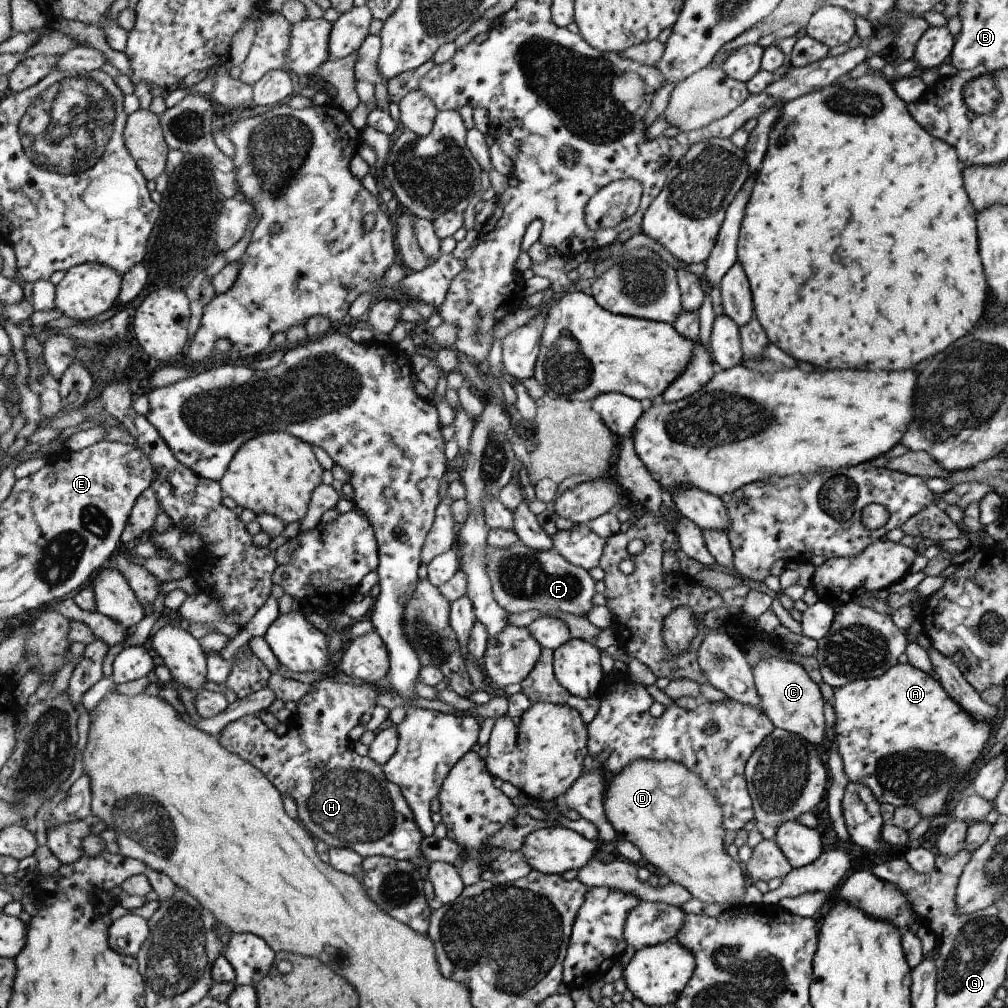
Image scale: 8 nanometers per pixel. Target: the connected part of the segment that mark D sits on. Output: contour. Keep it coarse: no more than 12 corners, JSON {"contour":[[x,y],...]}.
{"contour":[[671,760],[602,796],[616,840],[705,904],[739,906],[721,808]]}

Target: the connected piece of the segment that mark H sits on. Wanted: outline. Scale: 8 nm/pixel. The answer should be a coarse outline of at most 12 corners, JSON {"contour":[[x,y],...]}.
{"contour":[[325,678],[279,736],[258,715],[221,744],[316,840],[416,860],[401,788],[350,739],[377,688]]}

